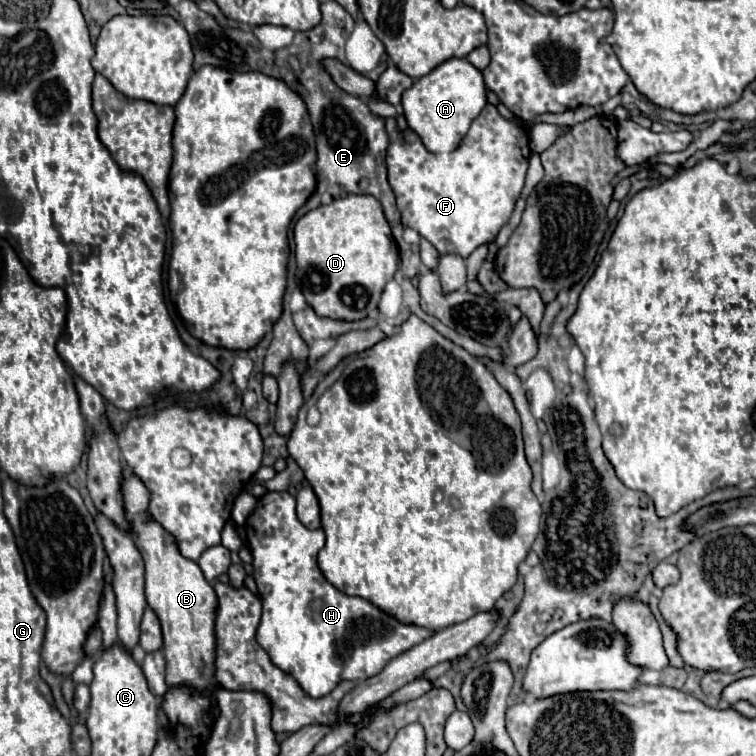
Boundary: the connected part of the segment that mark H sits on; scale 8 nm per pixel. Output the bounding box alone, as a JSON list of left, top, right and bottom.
[246,492,432,698]

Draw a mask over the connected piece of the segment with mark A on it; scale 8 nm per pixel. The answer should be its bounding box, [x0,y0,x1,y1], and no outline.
[402,58,488,154]

